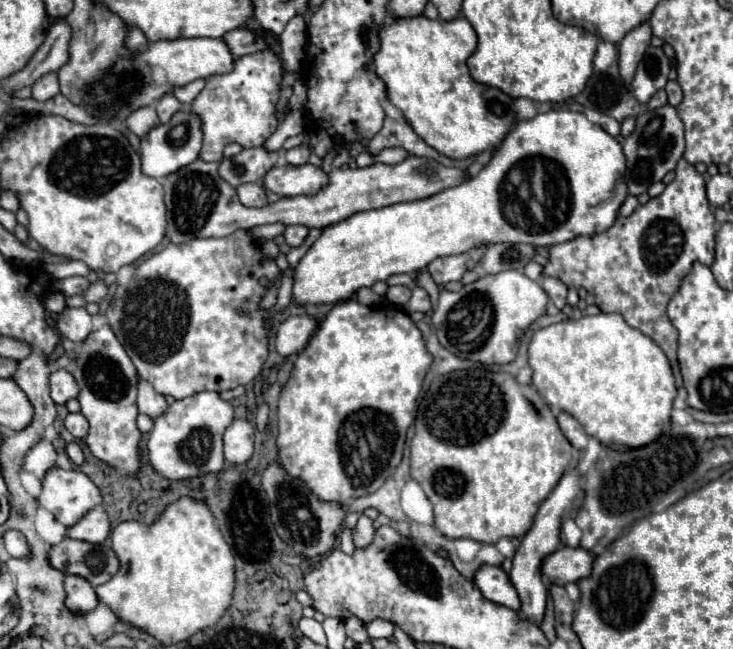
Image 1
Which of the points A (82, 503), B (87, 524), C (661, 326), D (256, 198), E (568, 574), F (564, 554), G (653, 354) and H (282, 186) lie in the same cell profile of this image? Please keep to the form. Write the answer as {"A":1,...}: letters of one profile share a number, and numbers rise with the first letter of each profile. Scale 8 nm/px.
{"A":1,"B":2,"C":3,"D":4,"E":5,"F":5,"G":6,"H":7}

